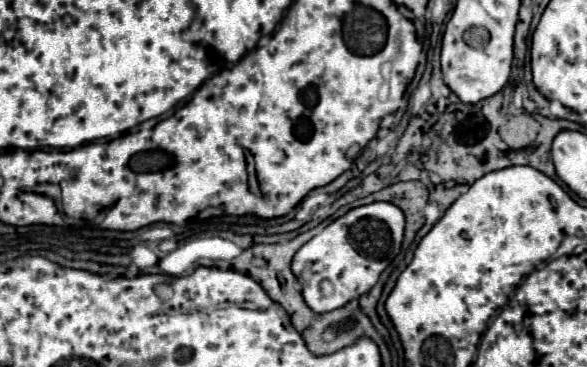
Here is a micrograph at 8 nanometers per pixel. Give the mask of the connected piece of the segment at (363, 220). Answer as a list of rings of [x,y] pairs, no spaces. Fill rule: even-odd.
[[[373,202],[349,210],[345,216],[331,222],[323,232],[301,246],[292,259],[291,270],[303,286],[307,306],[323,314],[341,308],[371,290],[381,272],[399,254],[403,228],[405,216],[399,212],[399,208],[387,202]],[[351,244],[355,246],[355,252],[351,252]],[[323,284],[331,284],[331,292],[325,292]]]

